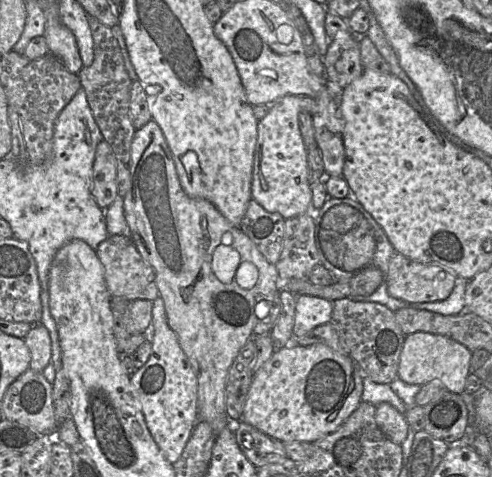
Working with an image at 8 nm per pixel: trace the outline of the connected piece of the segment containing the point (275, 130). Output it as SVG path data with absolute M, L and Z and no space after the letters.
M286 95L278 99L272 103L268 114L258 121L251 197L267 212L279 213L284 219L312 211L312 191L308 182L308 151L299 128L300 112L309 112L309 106L304 105L304 97L308 96Z

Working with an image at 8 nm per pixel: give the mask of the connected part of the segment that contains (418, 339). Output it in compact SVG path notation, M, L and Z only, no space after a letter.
M415 332L405 336L400 354L397 378L408 384L425 385L438 380L448 391L462 394L465 391L466 378L470 373L472 352L459 342L439 334Z

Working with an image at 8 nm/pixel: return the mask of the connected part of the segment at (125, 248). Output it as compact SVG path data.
M129 234L109 235L99 244L96 254L104 267L105 280L111 296L120 296L129 301L154 301L159 296L155 272L143 259Z

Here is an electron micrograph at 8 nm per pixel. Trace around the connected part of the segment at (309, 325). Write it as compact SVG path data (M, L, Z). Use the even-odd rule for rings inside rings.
M297 295L293 337L301 337L314 328L329 323L332 312L333 301L312 295Z

